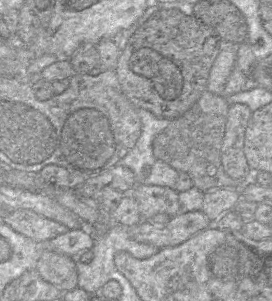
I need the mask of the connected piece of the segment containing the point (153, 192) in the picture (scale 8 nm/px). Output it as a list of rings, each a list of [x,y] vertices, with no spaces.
[[[136,184],[125,194],[131,194],[136,201],[142,220],[149,220],[158,213],[173,217],[181,212],[178,192],[175,189],[158,186]]]

